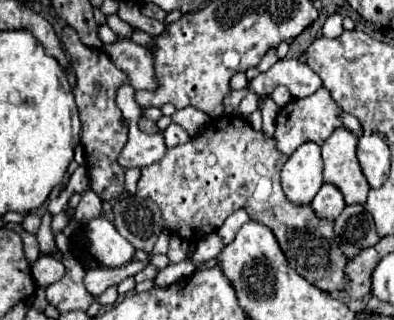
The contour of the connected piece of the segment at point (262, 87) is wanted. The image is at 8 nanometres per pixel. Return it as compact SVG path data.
M284 58L278 60L268 72L254 78L250 82L250 90L256 94L270 94L280 84L286 86L294 98L306 98L322 86L322 80L308 64L294 58Z

